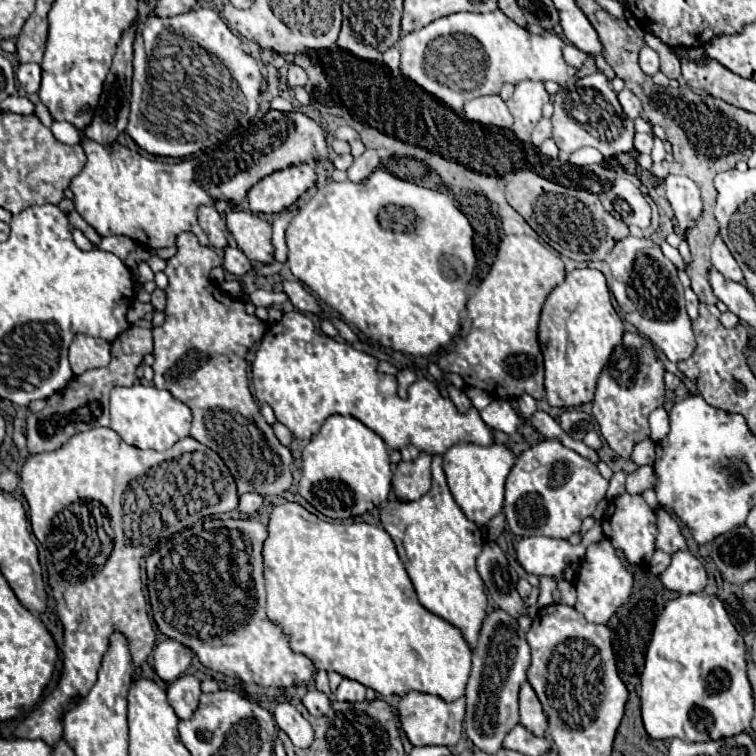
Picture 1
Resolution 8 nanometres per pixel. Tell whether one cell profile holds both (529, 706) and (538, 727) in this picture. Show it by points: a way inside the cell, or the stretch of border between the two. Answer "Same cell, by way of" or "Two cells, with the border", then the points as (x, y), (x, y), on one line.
Same cell, by way of (534, 717)

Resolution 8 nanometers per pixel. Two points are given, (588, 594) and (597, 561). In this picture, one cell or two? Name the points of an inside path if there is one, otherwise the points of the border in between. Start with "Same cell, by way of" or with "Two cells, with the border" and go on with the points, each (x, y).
Same cell, by way of (589, 594)

